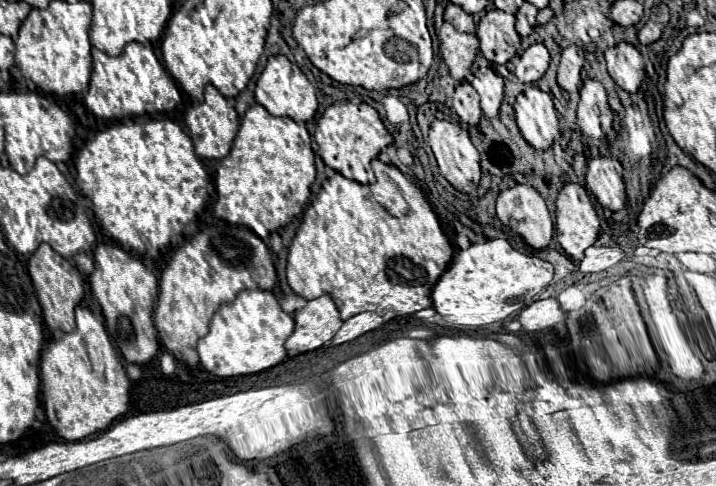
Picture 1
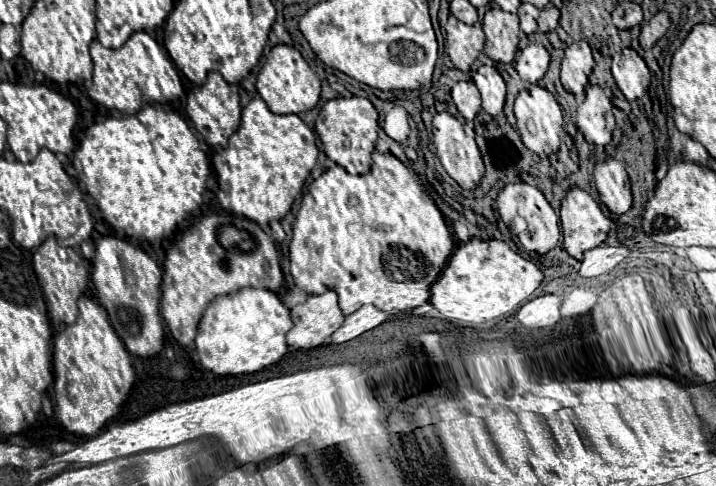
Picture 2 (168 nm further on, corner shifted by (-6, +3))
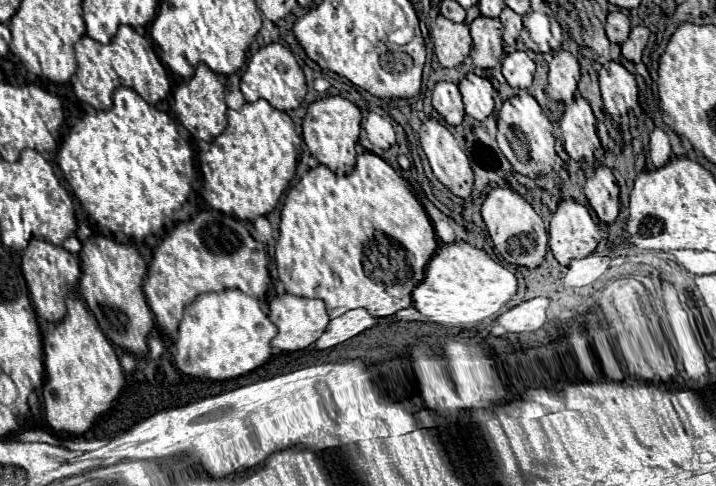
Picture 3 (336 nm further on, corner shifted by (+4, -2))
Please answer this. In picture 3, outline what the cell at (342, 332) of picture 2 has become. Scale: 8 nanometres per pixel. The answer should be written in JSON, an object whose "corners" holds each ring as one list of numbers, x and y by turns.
{"corners":[[364,308,348,310,346,314,330,320,324,334,316,340,316,348,326,350,336,346,336,344,342,344,342,342,350,340,352,336,364,332,366,328,372,328,374,324,376,324,376,318,370,316]]}

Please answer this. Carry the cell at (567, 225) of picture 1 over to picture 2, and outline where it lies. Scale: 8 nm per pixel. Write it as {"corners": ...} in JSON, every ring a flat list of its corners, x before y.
{"corners":[[570,189,561,201,560,223,564,233,564,249,574,259,582,259,584,251,606,241,612,221,600,211,598,203,582,189]]}

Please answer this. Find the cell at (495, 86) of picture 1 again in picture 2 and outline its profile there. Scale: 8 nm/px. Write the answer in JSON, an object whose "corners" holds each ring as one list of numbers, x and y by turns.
{"corners":[[480,65,476,71,472,71,472,81,480,89,482,95,482,109,496,117,502,113,504,97,506,97,506,83,492,65]]}

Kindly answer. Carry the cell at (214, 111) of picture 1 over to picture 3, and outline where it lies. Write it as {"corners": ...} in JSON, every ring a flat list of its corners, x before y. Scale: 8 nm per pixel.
{"corners":[[198,64,196,74,173,90,173,98,172,112,196,140,214,142,214,138,218,138,224,132,224,128,226,128,226,110,228,110,226,100,224,100,224,86,206,64]]}

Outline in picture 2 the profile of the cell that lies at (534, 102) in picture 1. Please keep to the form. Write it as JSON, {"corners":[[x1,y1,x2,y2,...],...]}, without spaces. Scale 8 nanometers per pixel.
{"corners":[[528,85,524,91,518,93,514,101,514,115,516,115,516,129,520,133,520,139,532,153,536,153,538,157,550,157,552,153,558,151,564,137,564,117,558,101,550,91,538,85]]}

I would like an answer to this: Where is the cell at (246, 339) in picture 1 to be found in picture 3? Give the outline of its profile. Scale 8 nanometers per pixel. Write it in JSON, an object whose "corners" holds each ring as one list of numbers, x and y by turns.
{"corners":[[240,290,200,294,186,310,176,340,176,366,188,376,228,380,244,376,266,364,272,354,270,340,278,334,260,302]]}

